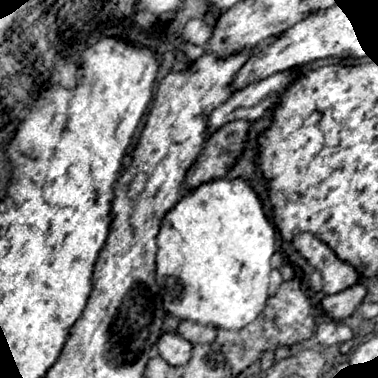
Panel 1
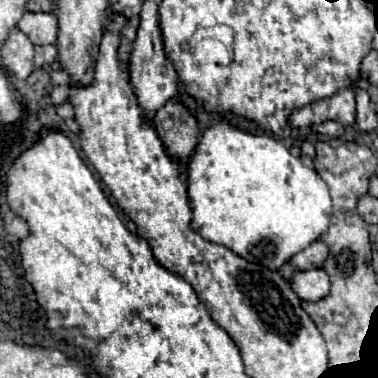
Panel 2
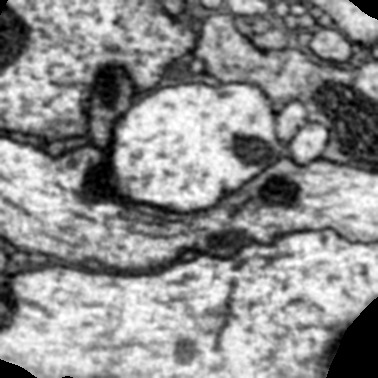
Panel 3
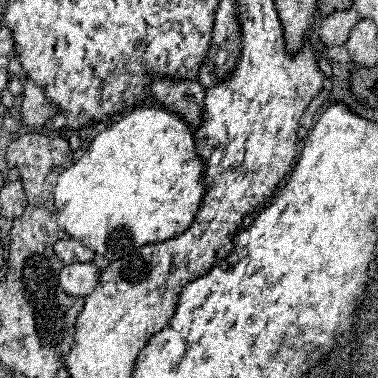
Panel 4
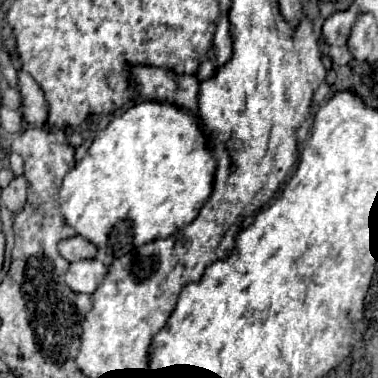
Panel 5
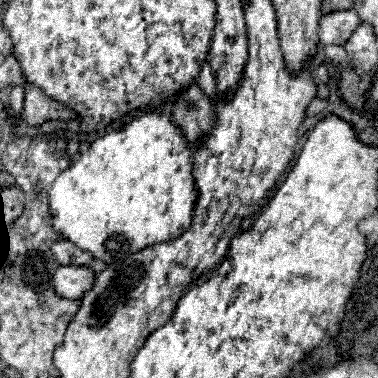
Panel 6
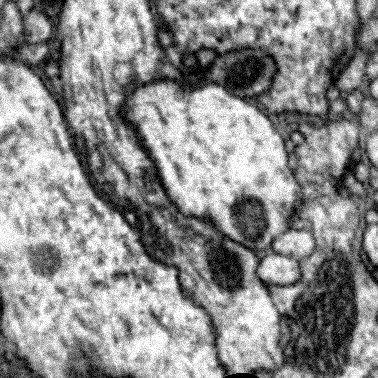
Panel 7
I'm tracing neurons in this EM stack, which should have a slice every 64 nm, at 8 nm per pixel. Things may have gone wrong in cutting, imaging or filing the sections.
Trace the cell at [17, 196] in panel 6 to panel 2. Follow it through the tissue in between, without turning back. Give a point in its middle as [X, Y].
[372, 210]

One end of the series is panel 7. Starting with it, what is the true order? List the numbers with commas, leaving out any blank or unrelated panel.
7, 3, 5, 4, 6, 2, 1

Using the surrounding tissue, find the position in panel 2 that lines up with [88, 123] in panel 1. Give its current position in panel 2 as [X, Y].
[79, 239]

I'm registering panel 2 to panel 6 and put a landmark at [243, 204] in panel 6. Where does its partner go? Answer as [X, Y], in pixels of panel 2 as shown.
[134, 204]

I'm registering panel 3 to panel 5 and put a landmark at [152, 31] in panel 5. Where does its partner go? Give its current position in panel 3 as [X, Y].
[66, 83]

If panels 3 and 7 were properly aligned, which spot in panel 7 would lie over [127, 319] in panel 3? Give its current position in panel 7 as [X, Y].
[45, 195]

